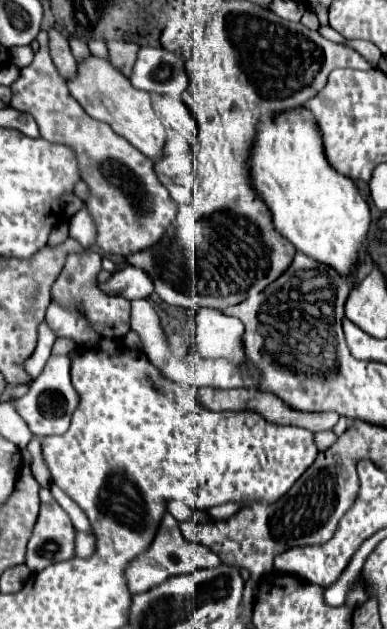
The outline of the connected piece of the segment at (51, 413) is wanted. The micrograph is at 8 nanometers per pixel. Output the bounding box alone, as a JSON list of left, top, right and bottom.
[16,355,78,435]

